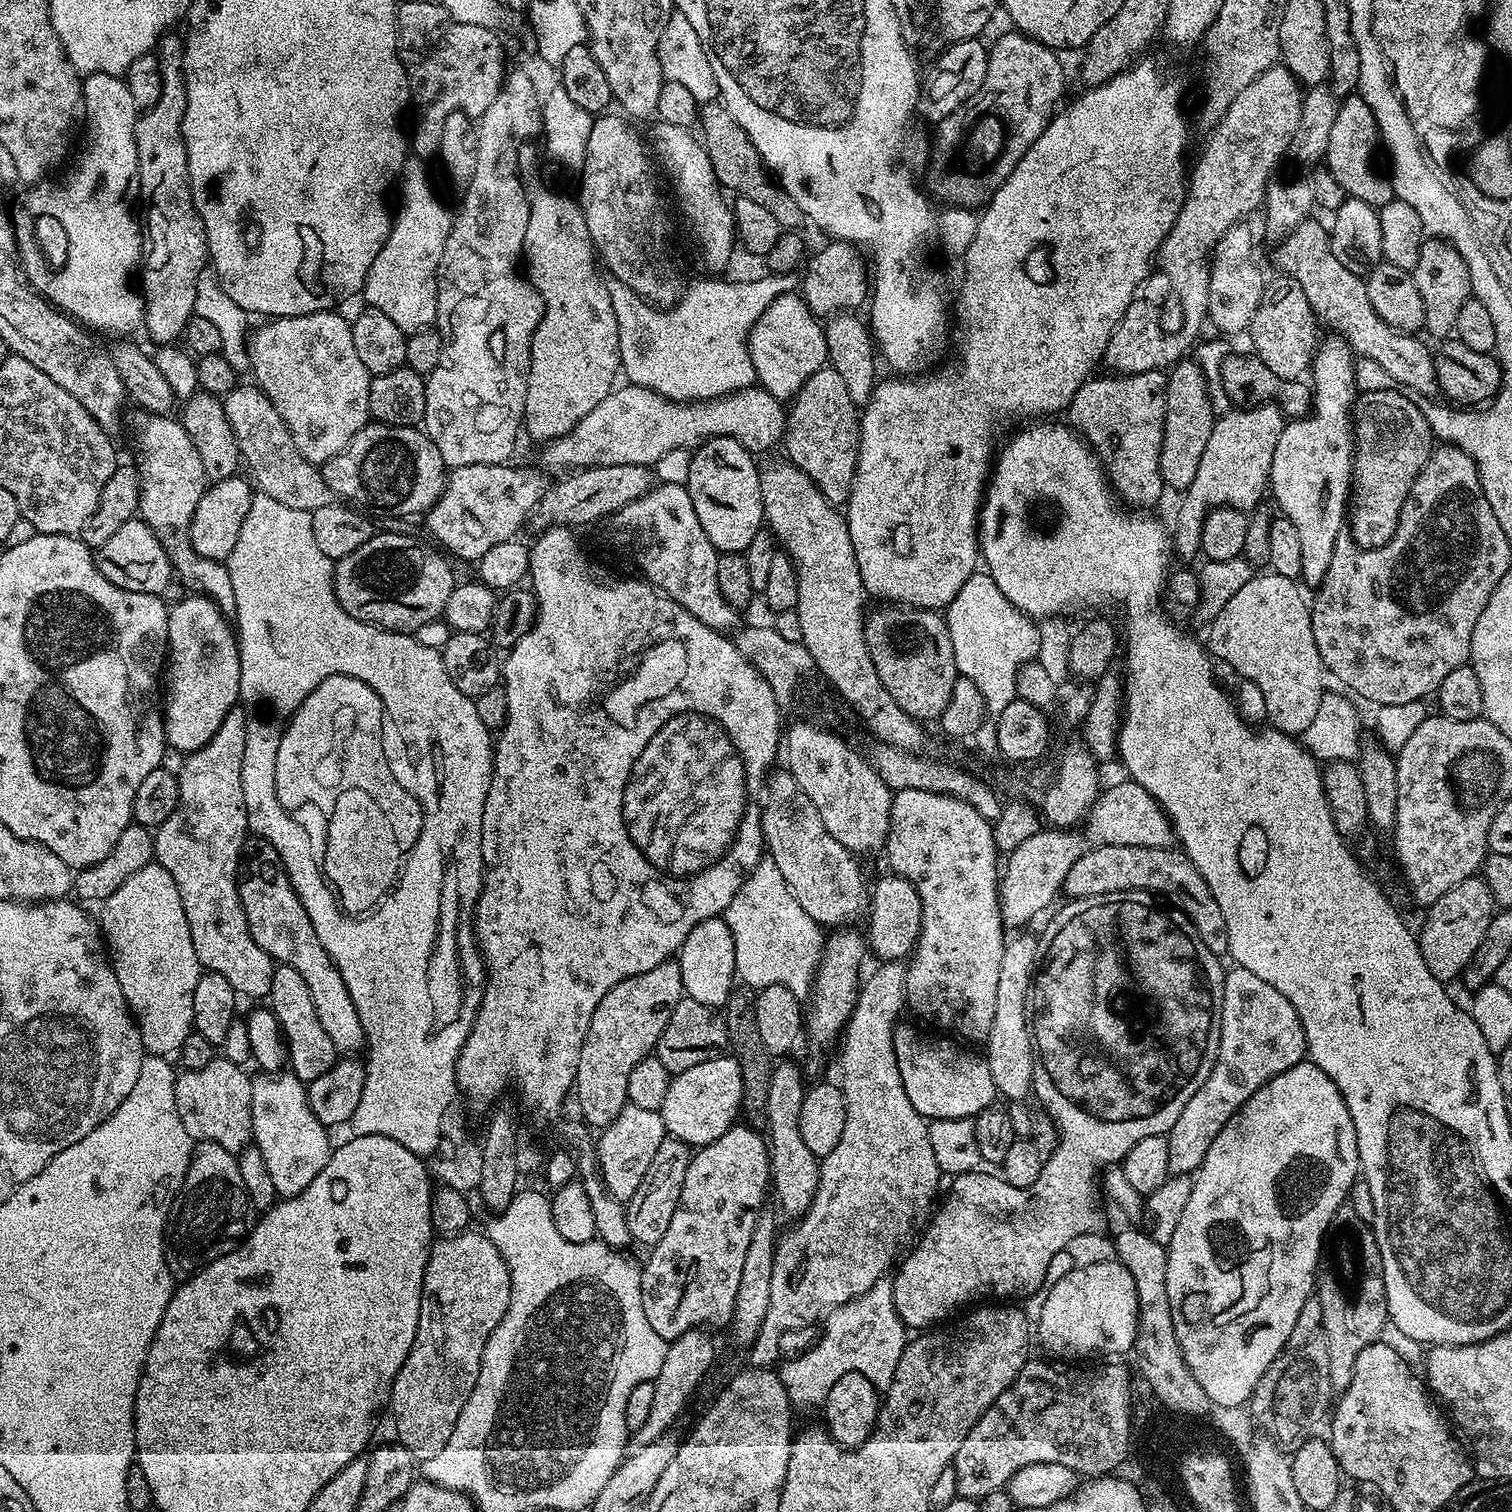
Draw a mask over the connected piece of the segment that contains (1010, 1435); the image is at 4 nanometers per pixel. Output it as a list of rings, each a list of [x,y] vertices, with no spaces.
[[[1029,1359],[1028,1363],[1024,1365],[1024,1369],[1018,1374],[1018,1378],[1014,1378],[1012,1385],[1002,1394],[998,1394],[998,1398],[989,1406],[986,1414],[982,1414],[982,1418],[978,1418],[978,1422],[972,1427],[970,1434],[966,1434],[966,1442],[962,1442],[962,1446],[958,1446],[958,1454],[954,1461],[954,1472],[956,1468],[955,1495],[957,1497],[978,1502],[986,1494],[1001,1491],[1014,1474],[1014,1470],[1022,1470],[1022,1466],[1030,1466],[1034,1462],[1058,1462],[1058,1466],[1066,1466],[1077,1474],[1095,1478],[1115,1473],[1116,1467],[1127,1458],[1128,1447],[1131,1449],[1134,1444],[1131,1420],[1134,1391],[1132,1392],[1132,1384],[1128,1381],[1127,1370],[1124,1368],[1055,1368],[1054,1365],[1047,1364],[1047,1362],[1052,1362],[1044,1360]]]

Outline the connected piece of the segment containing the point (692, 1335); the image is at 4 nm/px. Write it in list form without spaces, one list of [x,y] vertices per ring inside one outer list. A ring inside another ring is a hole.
[[[691,1328],[689,1332],[668,1344],[666,1358],[662,1360],[662,1370],[652,1380],[654,1407],[650,1410],[646,1422],[642,1422],[638,1431],[631,1433],[630,1444],[633,1449],[650,1446],[652,1442],[671,1429],[668,1427],[683,1414],[688,1399],[695,1394],[696,1387],[703,1382],[704,1375],[711,1370],[712,1363],[716,1360],[716,1348],[706,1333],[707,1331],[699,1328]]]

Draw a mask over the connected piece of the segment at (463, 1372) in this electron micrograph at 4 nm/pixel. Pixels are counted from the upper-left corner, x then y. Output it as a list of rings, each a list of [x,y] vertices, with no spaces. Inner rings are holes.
[[[472,1231],[448,1234],[433,1243],[426,1262],[422,1306],[418,1314],[414,1346],[392,1383],[390,1412],[392,1408],[392,1420],[396,1423],[395,1439],[404,1444],[406,1450],[410,1450],[410,1454],[420,1462],[434,1458],[434,1454],[439,1454],[442,1446],[446,1446],[450,1433],[454,1430],[454,1422],[458,1422],[458,1414],[462,1414],[462,1406],[478,1382],[482,1350],[486,1350],[490,1334],[494,1334],[498,1322],[502,1322],[510,1306],[512,1291],[508,1264],[487,1234]]]

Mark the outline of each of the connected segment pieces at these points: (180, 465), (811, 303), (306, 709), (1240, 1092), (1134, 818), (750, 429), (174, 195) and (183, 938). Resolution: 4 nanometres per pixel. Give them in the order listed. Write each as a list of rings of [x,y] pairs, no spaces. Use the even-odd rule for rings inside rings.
[[[137,411],[132,420],[136,431],[135,467],[140,474],[140,510],[139,519],[149,524],[162,542],[162,550],[172,563],[175,579],[189,593],[211,600],[217,612],[225,618],[235,617],[234,586],[230,586],[230,574],[221,561],[202,558],[192,549],[190,542],[190,522],[194,518],[194,509],[198,498],[202,498],[206,481],[202,470],[202,458],[198,458],[198,449],[190,442],[183,423],[175,420],[172,414],[153,414]]]
[[[832,240],[829,245],[807,261],[808,273],[802,276],[802,297],[817,318],[827,318],[841,310],[860,310],[856,308],[863,304],[865,307],[870,296],[870,268],[865,253],[844,240]]]
[[[334,674],[310,694],[298,706],[298,710],[287,721],[285,730],[278,742],[278,759],[274,762],[274,786],[278,794],[278,800],[282,806],[289,810],[296,810],[299,804],[307,800],[316,800],[319,796],[335,798],[342,794],[342,788],[363,787],[370,790],[385,792],[401,784],[401,780],[392,780],[388,776],[388,768],[384,768],[384,756],[380,756],[380,711],[382,698],[353,676]]]
[[[1239,966],[1229,967],[1224,974],[1222,990],[1222,1014],[1220,1015],[1220,1041],[1218,1054],[1206,1082],[1194,1090],[1190,1102],[1182,1106],[1182,1114],[1178,1114],[1178,1122],[1166,1133],[1170,1146],[1170,1173],[1192,1174],[1199,1168],[1210,1150],[1210,1142],[1218,1138],[1222,1126],[1234,1118],[1234,1114],[1254,1095],[1263,1084],[1270,1082],[1278,1074],[1290,1070],[1290,1066],[1305,1063],[1308,1043],[1300,1025],[1294,1006],[1285,996],[1278,994],[1270,982],[1262,982],[1258,974],[1250,974],[1250,970]]]
[[[1123,778],[1117,784],[1112,784],[1103,789],[1097,796],[1092,809],[1084,817],[1079,826],[1073,826],[1067,830],[1055,826],[1045,827],[1043,830],[1034,833],[1022,846],[1018,846],[1013,852],[1007,853],[1000,878],[1000,913],[1005,925],[1012,930],[1020,930],[1023,924],[1028,924],[1043,908],[1053,907],[1052,899],[1061,895],[1066,874],[1070,874],[1070,866],[1078,862],[1083,852],[1090,852],[1093,848],[1102,846],[1130,846],[1131,848],[1172,848],[1174,844],[1174,833],[1172,822],[1164,813],[1163,806],[1142,786],[1138,786],[1135,780]]]
[[[624,384],[608,392],[602,402],[598,402],[590,413],[577,422],[567,434],[556,440],[549,441],[543,448],[543,462],[550,468],[568,468],[564,470],[579,470],[581,468],[600,467],[602,465],[642,465],[649,467],[666,451],[672,449],[695,449],[699,442],[712,439],[714,436],[728,436],[746,446],[748,452],[761,454],[781,443],[787,424],[785,405],[772,393],[761,386],[751,386],[727,396],[713,400],[681,401],[669,400],[656,391],[636,384]]]
[[[165,34],[160,37],[160,43],[155,49],[156,56],[160,59],[160,73],[162,74],[162,94],[158,94],[158,102],[154,102],[149,108],[143,109],[137,115],[136,125],[134,126],[134,142],[136,143],[136,149],[138,150],[138,166],[136,167],[136,174],[138,177],[138,200],[144,203],[144,216],[142,212],[142,267],[138,272],[138,288],[142,293],[142,299],[144,301],[144,319],[142,321],[143,331],[148,331],[148,336],[153,340],[153,345],[163,346],[166,344],[176,344],[177,341],[183,337],[184,327],[186,322],[190,322],[190,318],[196,311],[194,306],[194,298],[196,297],[196,287],[198,286],[198,278],[200,277],[200,271],[206,267],[209,263],[208,259],[208,243],[206,242],[206,230],[204,229],[204,223],[196,208],[192,205],[192,189],[188,186],[188,159],[186,158],[186,146],[184,145],[184,135],[182,134],[182,122],[184,121],[184,115],[186,114],[186,82],[184,81],[184,41],[185,37],[172,36],[173,34]]]
[[[155,862],[142,866],[99,908],[98,923],[108,958],[140,1031],[145,1053],[165,1058],[171,1057],[171,1052],[179,1053],[182,1042],[193,1031],[194,986],[198,986],[202,969],[170,870]]]

